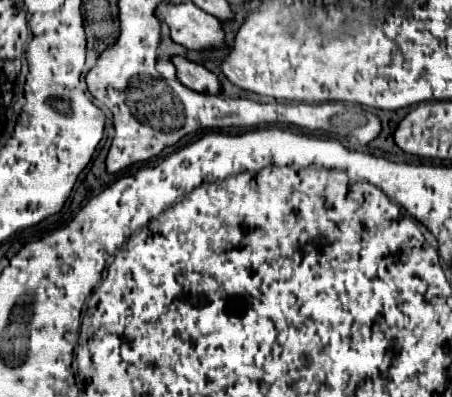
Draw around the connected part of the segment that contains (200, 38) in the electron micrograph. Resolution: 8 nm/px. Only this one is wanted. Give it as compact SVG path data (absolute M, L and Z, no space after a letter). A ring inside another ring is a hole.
M192 2L178 6L162 4L156 10L158 18L170 28L170 38L186 50L222 50L226 48L220 20L200 10Z

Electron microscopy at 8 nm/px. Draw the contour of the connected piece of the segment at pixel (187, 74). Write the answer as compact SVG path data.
M174 56L172 58L176 70L178 70L178 78L184 86L188 86L194 92L204 92L204 94L220 94L222 92L222 84L218 80L218 76L210 70L206 70L204 66L190 62L182 56Z

